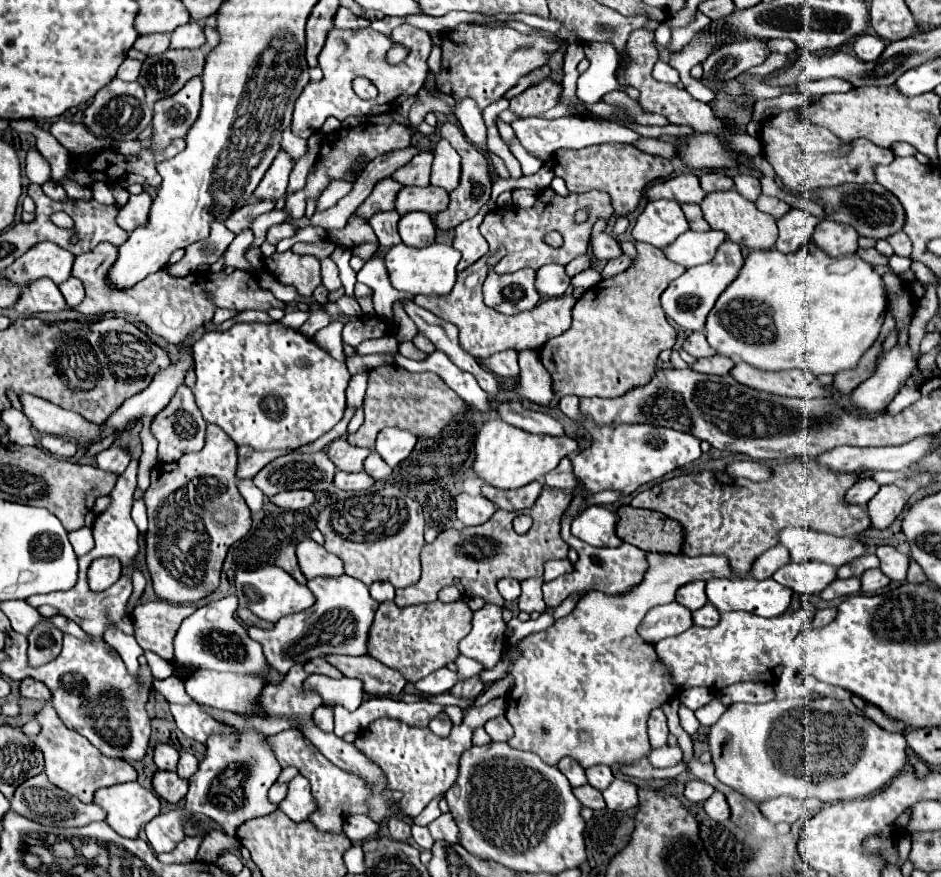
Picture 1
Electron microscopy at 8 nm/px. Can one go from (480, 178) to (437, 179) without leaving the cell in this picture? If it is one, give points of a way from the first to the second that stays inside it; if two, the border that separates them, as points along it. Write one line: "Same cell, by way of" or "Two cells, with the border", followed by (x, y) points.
Two cells, with the border (442, 139), (448, 141), (461, 155), (460, 184), (457, 189), (449, 192)

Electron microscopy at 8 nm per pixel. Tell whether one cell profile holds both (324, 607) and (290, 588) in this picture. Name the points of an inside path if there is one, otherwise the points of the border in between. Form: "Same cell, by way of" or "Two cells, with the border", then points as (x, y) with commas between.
Two cells, with the border (274, 624), (282, 617), (307, 611), (314, 606), (316, 598), (307, 584)

